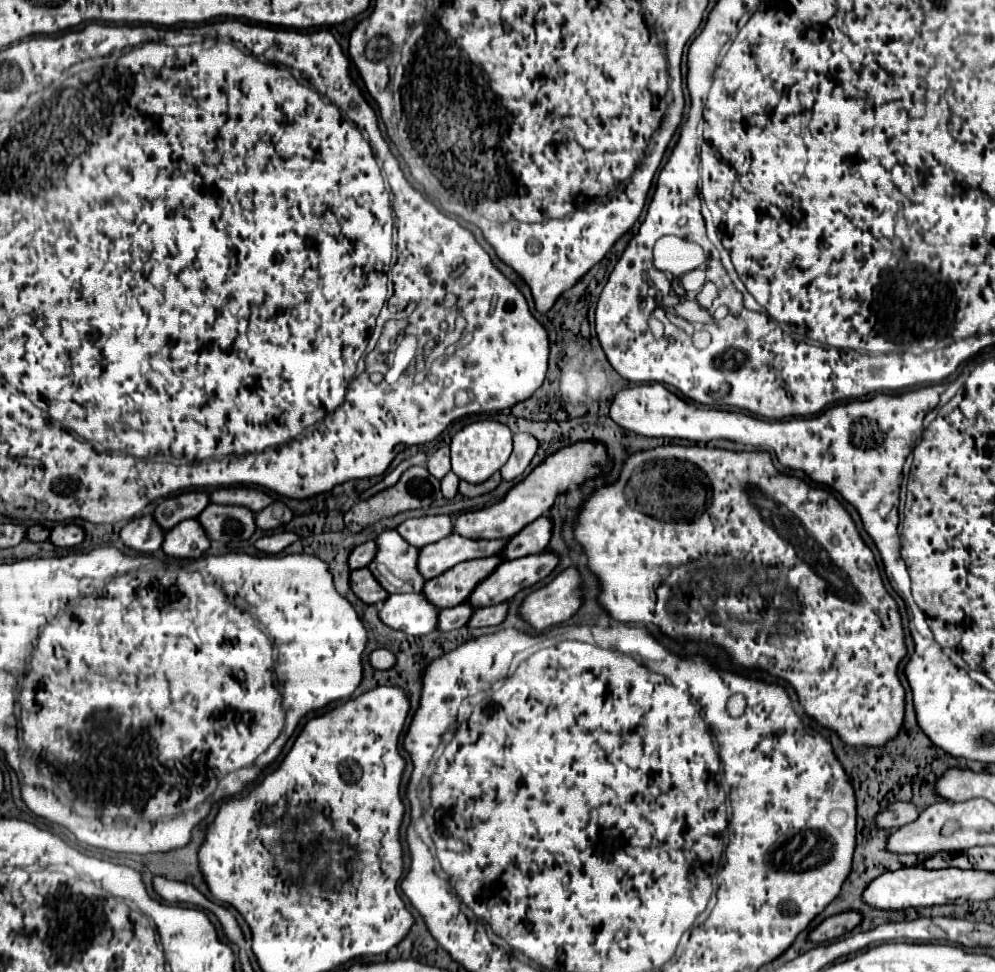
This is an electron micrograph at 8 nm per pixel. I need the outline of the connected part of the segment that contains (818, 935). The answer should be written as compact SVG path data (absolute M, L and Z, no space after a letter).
M846 911L846 913L840 913L840 915L832 915L808 933L808 941L810 943L824 943L824 941L838 939L838 937L846 935L848 931L852 931L860 923L860 919L862 917L856 911Z

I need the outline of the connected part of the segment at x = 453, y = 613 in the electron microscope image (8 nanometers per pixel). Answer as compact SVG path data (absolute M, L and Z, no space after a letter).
M462 603L462 605L456 605L452 609L442 609L438 613L438 627L436 631L438 633L448 633L448 631L454 631L454 629L460 629L468 623L470 615L472 615L472 607Z

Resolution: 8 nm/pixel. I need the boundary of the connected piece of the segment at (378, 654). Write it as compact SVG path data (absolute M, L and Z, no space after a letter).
M376 649L370 653L370 665L376 669L390 669L396 663L396 657L388 649Z

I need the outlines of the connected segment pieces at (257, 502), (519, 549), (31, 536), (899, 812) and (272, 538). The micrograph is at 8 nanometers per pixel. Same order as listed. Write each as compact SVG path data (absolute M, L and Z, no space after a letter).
M214 489L210 493L212 503L220 505L240 505L258 513L272 503L272 497L258 489Z
M540 517L532 521L528 527L524 527L520 533L510 537L498 555L504 561L512 561L512 559L542 553L548 547L550 535L552 535L552 521L548 517Z
M40 523L30 525L28 531L26 531L26 539L28 539L28 541L34 541L34 543L42 543L42 541L46 541L48 535L50 535L50 529L44 527L44 525L40 525Z
M892 803L892 807L876 815L876 827L880 829L898 829L906 823L912 823L918 817L918 809L912 803Z
M274 533L274 535L260 537L254 547L256 547L258 551L262 551L262 553L276 555L276 553L280 553L282 549L286 549L290 543L294 543L296 539L298 539L296 533Z

